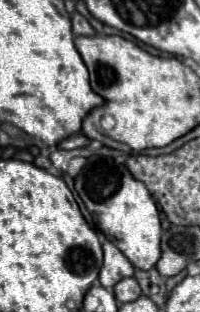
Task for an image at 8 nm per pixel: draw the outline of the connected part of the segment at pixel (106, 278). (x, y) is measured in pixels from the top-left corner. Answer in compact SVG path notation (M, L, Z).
M111 241L103 243L103 251L105 251L105 263L101 267L99 281L105 289L113 289L113 285L125 277L133 277L133 265Z

